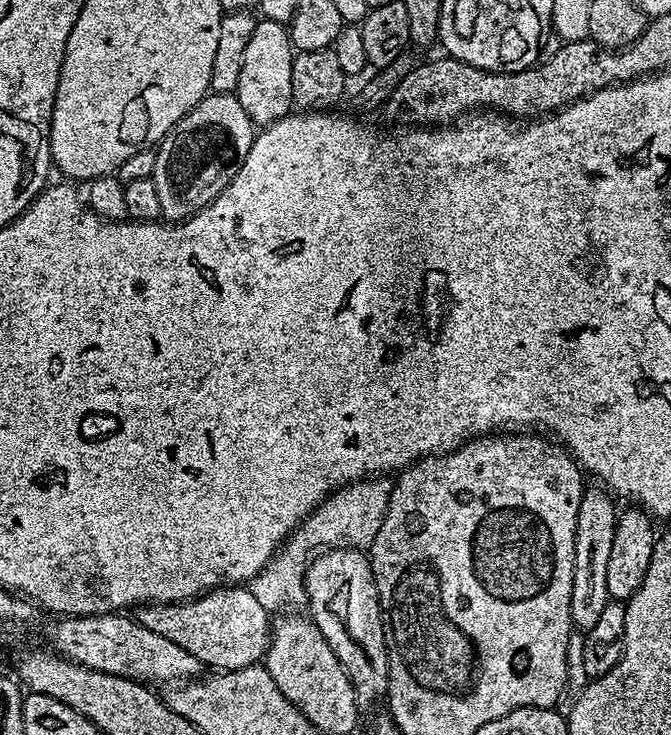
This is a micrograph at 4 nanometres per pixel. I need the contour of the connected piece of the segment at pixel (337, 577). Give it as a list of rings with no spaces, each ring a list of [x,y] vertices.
[[[329,548],[321,551],[308,565],[304,575],[304,589],[308,595],[307,615],[322,630],[322,638],[330,642],[334,658],[342,662],[342,670],[350,678],[356,691],[356,707],[364,710],[388,691],[388,643],[384,637],[384,619],[378,598],[378,586],[372,573],[372,561],[359,548]]]

